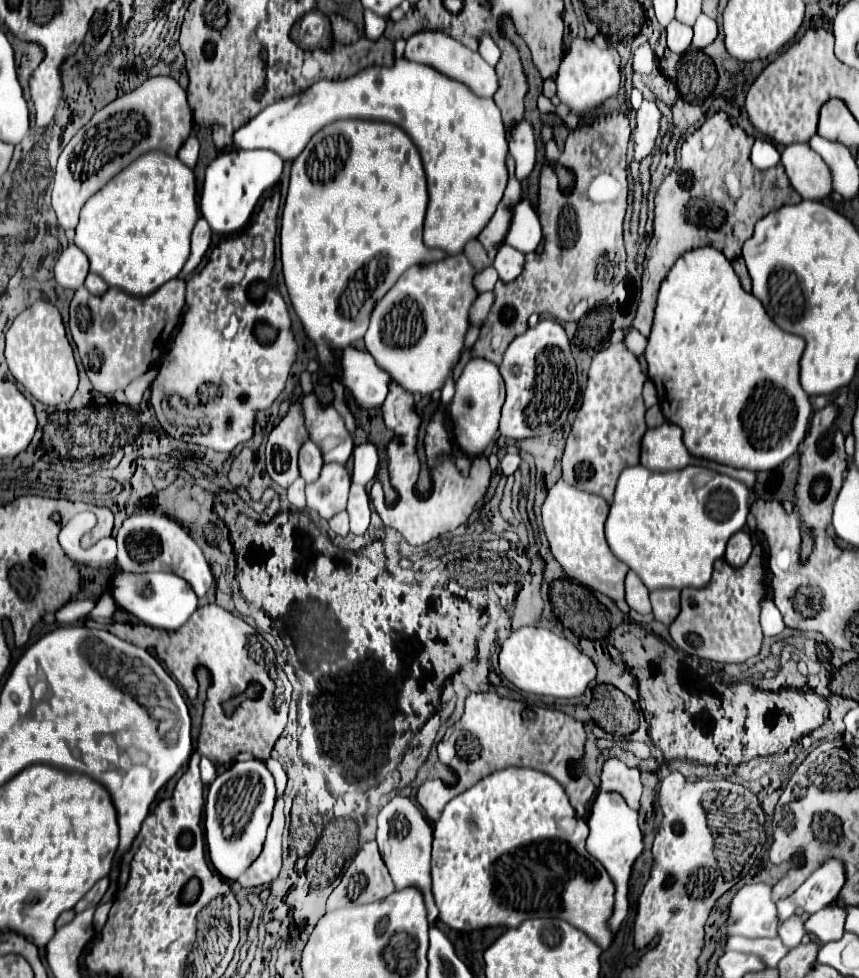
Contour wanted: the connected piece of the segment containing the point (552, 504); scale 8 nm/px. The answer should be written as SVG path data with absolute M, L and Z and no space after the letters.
M562 479L548 491L548 497L542 505L542 523L556 561L572 579L580 581L592 591L608 595L618 603L624 601L624 577L628 573L628 565L618 561L606 543L606 517L608 503L602 497L578 491L572 485L566 485Z

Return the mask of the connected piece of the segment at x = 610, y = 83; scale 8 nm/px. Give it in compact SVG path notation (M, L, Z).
M574 37L568 53L564 53L562 63L556 73L556 95L560 103L568 105L574 115L584 115L588 109L602 105L608 97L616 95L620 89L620 69L612 49L600 49L594 39Z

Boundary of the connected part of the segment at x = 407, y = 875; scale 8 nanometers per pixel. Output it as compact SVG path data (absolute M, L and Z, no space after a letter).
M396 795L382 811L378 813L378 835L376 835L378 847L382 849L382 859L386 861L386 867L392 875L392 881L396 889L404 887L416 887L422 891L426 909L428 909L428 921L434 923L438 917L438 907L432 897L432 881L430 881L430 851L432 851L432 827L420 813L420 809L408 799Z

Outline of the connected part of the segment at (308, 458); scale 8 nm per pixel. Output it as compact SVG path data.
M306 441L300 449L300 475L306 479L306 483L312 483L320 477L320 469L322 469L320 449L312 441Z

